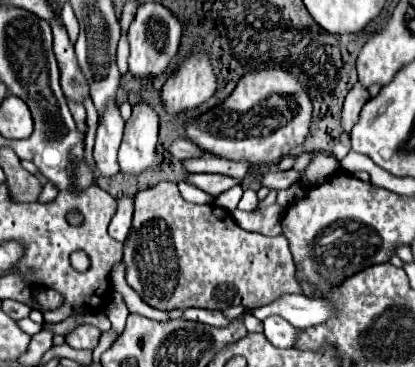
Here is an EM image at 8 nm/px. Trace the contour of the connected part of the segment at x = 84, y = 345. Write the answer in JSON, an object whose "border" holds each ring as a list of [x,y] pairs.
{"border":[[[90,324],[78,326],[70,336],[66,336],[66,344],[72,348],[82,348],[82,350],[94,350],[98,346],[98,340],[102,336],[102,330]]]}

